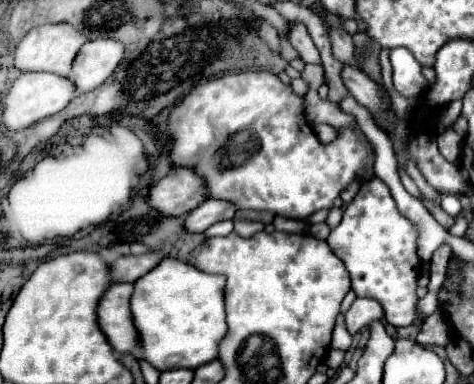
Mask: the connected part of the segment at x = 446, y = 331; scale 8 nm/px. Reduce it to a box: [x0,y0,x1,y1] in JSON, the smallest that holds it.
[415,310,451,346]

